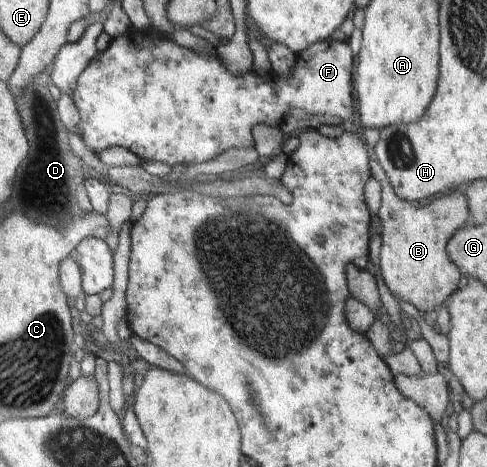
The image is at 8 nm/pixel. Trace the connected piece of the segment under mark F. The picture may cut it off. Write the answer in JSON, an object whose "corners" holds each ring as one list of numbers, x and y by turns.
{"corners":[[132,27,120,37,113,38,108,48,98,53,96,59,84,69,71,99,80,116,78,135,92,153,122,146,138,154,143,161,154,160,170,165,202,163,230,148,252,147,252,126,257,123,279,126,292,107,302,109,308,115,352,117,354,103,350,96,350,69,352,52,348,43,328,38,299,51,287,76,280,77,269,71,264,78,260,78,250,71,238,77,230,75,216,55,200,57,197,52,182,53,182,46,163,32,155,28,139,30]]}

